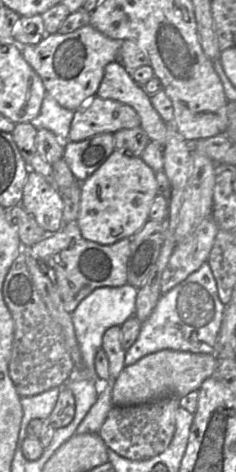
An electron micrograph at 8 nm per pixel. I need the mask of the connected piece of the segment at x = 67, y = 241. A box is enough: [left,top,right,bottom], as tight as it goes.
[28,222,130,313]

